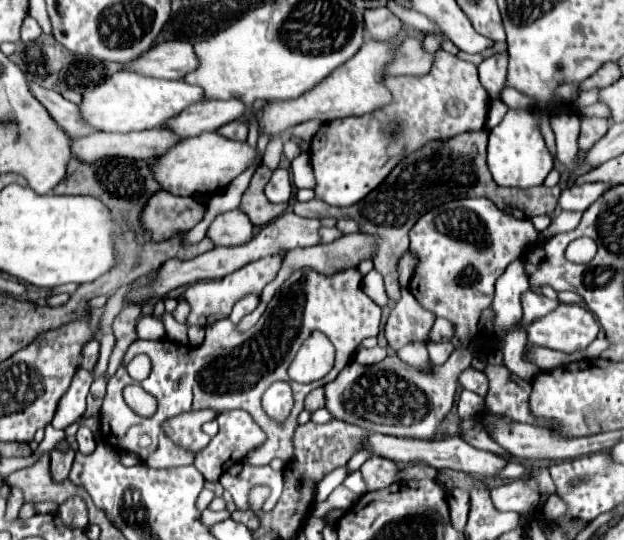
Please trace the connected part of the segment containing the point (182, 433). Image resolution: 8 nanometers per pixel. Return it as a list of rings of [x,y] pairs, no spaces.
[[[199,410],[199,412],[187,412],[183,416],[175,416],[173,420],[167,420],[167,424],[163,424],[165,432],[181,446],[189,448],[189,450],[197,450],[197,448],[205,448],[205,444],[211,440],[207,434],[203,434],[201,426],[205,422],[211,422],[217,418],[219,412],[215,410]]]

